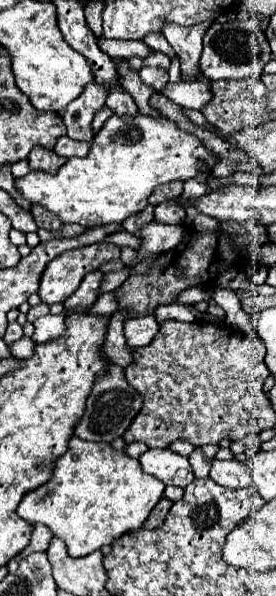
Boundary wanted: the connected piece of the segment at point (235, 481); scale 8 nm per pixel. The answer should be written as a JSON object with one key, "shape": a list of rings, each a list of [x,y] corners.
{"shape":[[[212,459],[210,479],[224,485],[224,487],[230,487],[230,489],[242,489],[242,487],[254,485],[246,463],[240,463],[234,459],[230,459],[230,461]]]}

